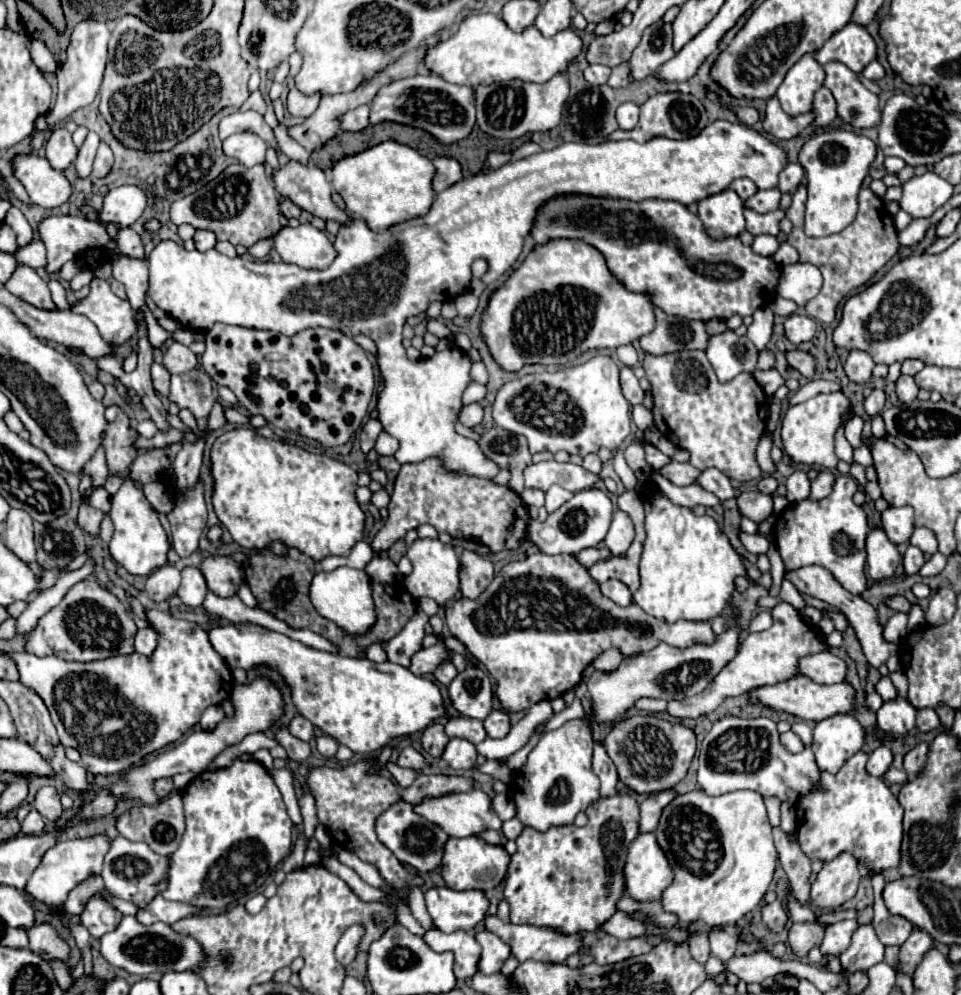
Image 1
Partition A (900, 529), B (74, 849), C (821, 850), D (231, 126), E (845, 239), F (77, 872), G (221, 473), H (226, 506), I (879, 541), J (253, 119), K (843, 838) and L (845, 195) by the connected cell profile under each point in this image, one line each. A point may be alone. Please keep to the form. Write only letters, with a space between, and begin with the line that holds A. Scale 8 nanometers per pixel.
A
B F
C K
D J
E
G H
I
L

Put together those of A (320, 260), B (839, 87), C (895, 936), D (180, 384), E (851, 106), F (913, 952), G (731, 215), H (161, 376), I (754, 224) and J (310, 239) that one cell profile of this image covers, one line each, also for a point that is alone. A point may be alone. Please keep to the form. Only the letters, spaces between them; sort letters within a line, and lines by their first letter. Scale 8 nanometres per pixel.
A J
B E
C
D
F
G
H
I

